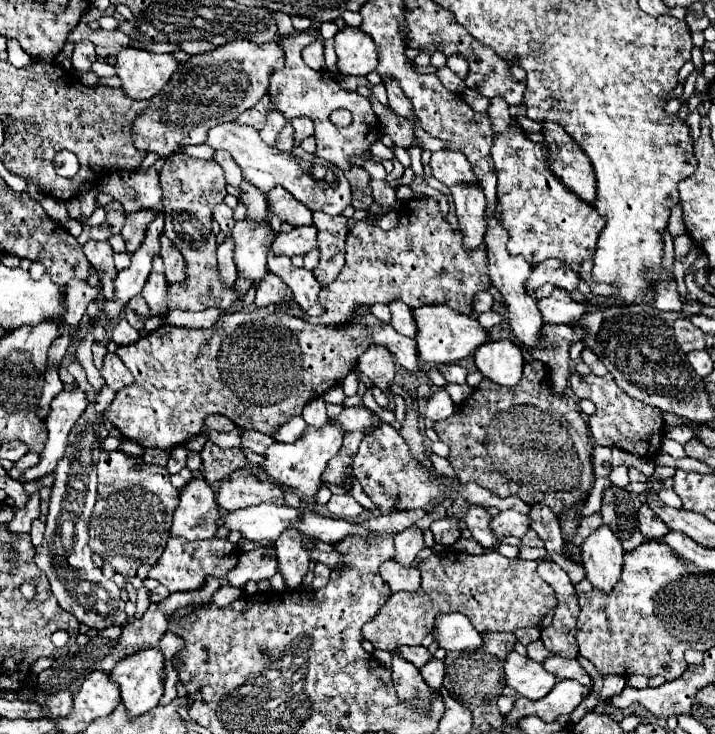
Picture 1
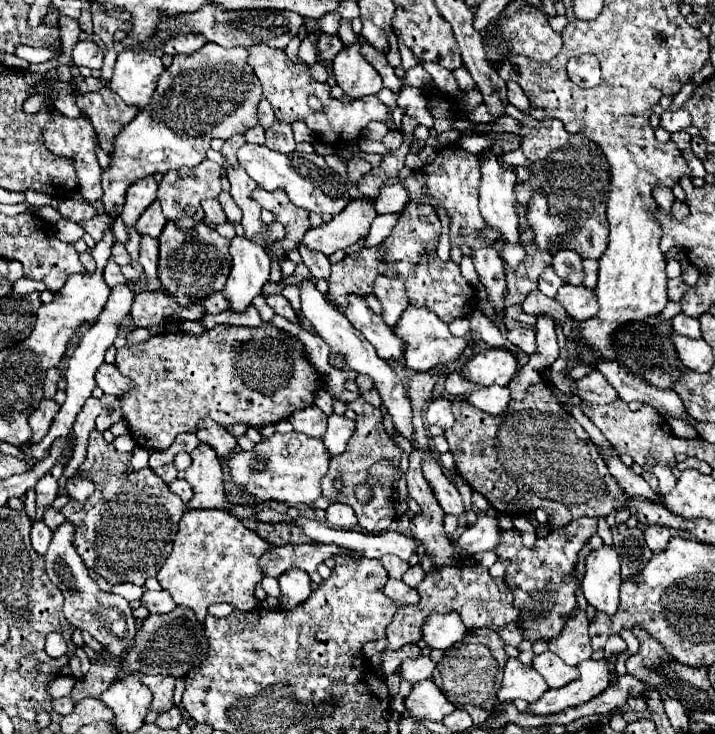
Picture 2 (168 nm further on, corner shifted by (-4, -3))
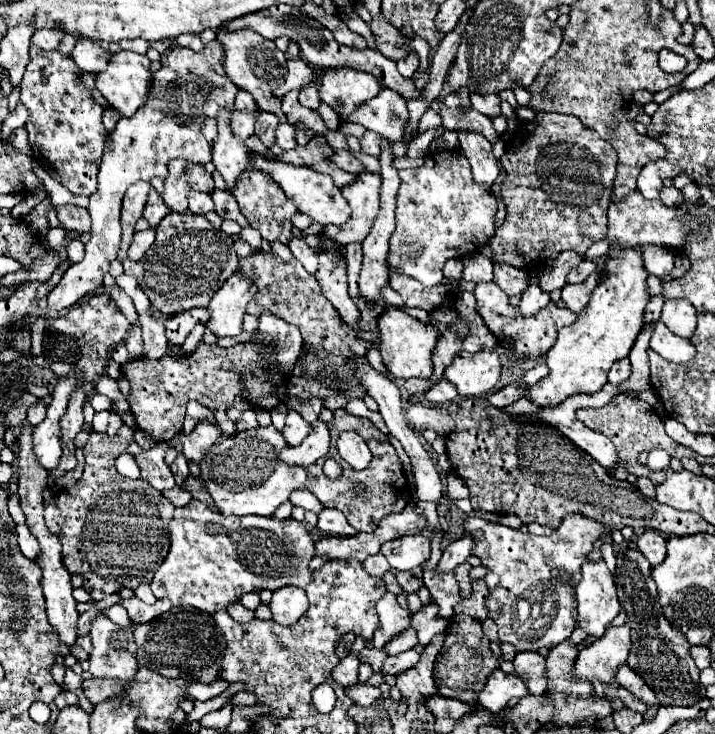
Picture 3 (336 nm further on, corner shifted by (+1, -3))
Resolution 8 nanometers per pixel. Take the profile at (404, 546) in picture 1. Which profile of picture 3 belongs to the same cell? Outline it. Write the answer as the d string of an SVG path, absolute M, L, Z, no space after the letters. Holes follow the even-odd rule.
M381 553L367 557L361 565L363 565L363 569L365 569L367 573L371 573L373 577L383 577L383 573L387 573L387 571L391 569L389 563L387 563L387 559L385 559L385 555L381 555Z

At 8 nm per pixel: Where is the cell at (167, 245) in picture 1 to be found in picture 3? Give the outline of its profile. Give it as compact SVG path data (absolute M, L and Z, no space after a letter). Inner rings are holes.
M169 213L155 227L157 239L139 261L125 259L123 267L127 275L133 275L151 305L163 315L175 315L195 307L207 307L211 297L221 285L237 271L237 253L233 239L215 229L203 215Z

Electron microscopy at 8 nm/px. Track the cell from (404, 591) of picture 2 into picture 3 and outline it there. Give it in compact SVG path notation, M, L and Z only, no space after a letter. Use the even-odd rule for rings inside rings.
M385 593L385 597L377 601L377 615L379 627L375 629L373 635L375 649L383 649L389 641L393 641L397 635L411 627L411 611L399 607L397 597L393 593Z

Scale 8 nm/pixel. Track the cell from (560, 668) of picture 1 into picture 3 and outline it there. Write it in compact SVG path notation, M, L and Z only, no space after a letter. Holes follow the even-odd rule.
M519 651L513 657L515 675L519 675L527 683L527 691L531 695L543 695L545 693L545 659L535 651Z

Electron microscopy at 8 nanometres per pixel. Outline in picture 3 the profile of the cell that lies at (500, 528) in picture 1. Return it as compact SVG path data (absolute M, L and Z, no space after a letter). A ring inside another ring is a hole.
M469 535L461 537L459 541L453 541L445 551L443 551L443 557L437 565L437 573L453 573L457 565L465 563L467 557L471 555L471 547L473 547L473 541Z

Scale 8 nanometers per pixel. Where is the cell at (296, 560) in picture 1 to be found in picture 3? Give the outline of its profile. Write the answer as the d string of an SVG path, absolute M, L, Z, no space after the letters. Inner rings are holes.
M287 587L287 589L277 589L273 593L269 607L271 607L273 619L279 625L295 625L305 615L309 601L303 589Z

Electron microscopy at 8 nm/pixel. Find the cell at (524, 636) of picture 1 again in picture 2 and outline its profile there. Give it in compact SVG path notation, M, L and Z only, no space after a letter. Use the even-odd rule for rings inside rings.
M508 625L508 627L504 627L504 631L500 631L498 635L500 635L508 645L518 647L518 645L524 641L524 635L522 635L520 631L522 631L522 629L516 627L516 625Z

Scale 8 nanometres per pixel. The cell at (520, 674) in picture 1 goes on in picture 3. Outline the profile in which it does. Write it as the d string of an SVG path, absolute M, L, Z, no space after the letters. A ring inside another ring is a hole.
M495 669L491 677L487 677L485 687L477 693L475 701L489 713L497 715L505 711L505 705L511 697L521 699L525 695L529 693L527 693L527 685L523 685L523 679L515 675L507 675L501 669Z

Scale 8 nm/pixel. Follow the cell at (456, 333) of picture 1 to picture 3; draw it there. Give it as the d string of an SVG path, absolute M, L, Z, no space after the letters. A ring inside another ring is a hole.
M397 307L385 309L377 317L377 327L379 327L379 337L381 337L379 353L383 357L387 371L391 373L391 377L395 377L395 379L411 379L411 377L427 379L429 371L433 369L431 349L435 347L435 341L437 341L437 329L413 319L411 315L403 313Z

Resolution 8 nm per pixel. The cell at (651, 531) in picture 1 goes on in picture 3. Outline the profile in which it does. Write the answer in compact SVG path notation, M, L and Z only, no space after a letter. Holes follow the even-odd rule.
M645 531L643 535L639 535L637 547L653 567L665 559L665 537L657 531Z

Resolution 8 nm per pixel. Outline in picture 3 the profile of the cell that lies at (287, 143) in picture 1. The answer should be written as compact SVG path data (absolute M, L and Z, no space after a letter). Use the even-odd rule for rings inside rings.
M259 113L257 115L257 123L255 123L255 135L267 145L271 147L275 143L275 127L277 127L279 119L273 113Z

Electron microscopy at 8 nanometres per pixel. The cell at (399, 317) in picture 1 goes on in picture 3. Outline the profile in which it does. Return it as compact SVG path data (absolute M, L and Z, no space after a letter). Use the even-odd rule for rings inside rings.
M389 139L381 141L381 153L379 153L379 163L381 163L381 177L383 177L383 185L381 185L381 209L379 215L375 217L375 223L369 231L369 235L365 237L365 241L361 243L363 247L363 267L359 273L359 291L363 297L367 297L367 301L375 301L377 305L385 307L383 299L381 299L381 287L389 283L389 273L387 273L387 241L391 237L391 231L395 229L395 197L401 185L401 179L397 175L397 169L393 167L393 159L395 155L391 153L391 143Z

